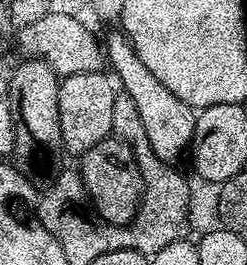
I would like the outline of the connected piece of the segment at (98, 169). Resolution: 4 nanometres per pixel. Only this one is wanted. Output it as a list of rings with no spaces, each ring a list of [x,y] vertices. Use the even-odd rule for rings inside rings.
[[[107,138],[92,146],[92,150],[81,153],[80,160],[83,186],[94,211],[113,226],[129,224],[142,201],[142,171],[133,148],[129,148],[123,140]]]

